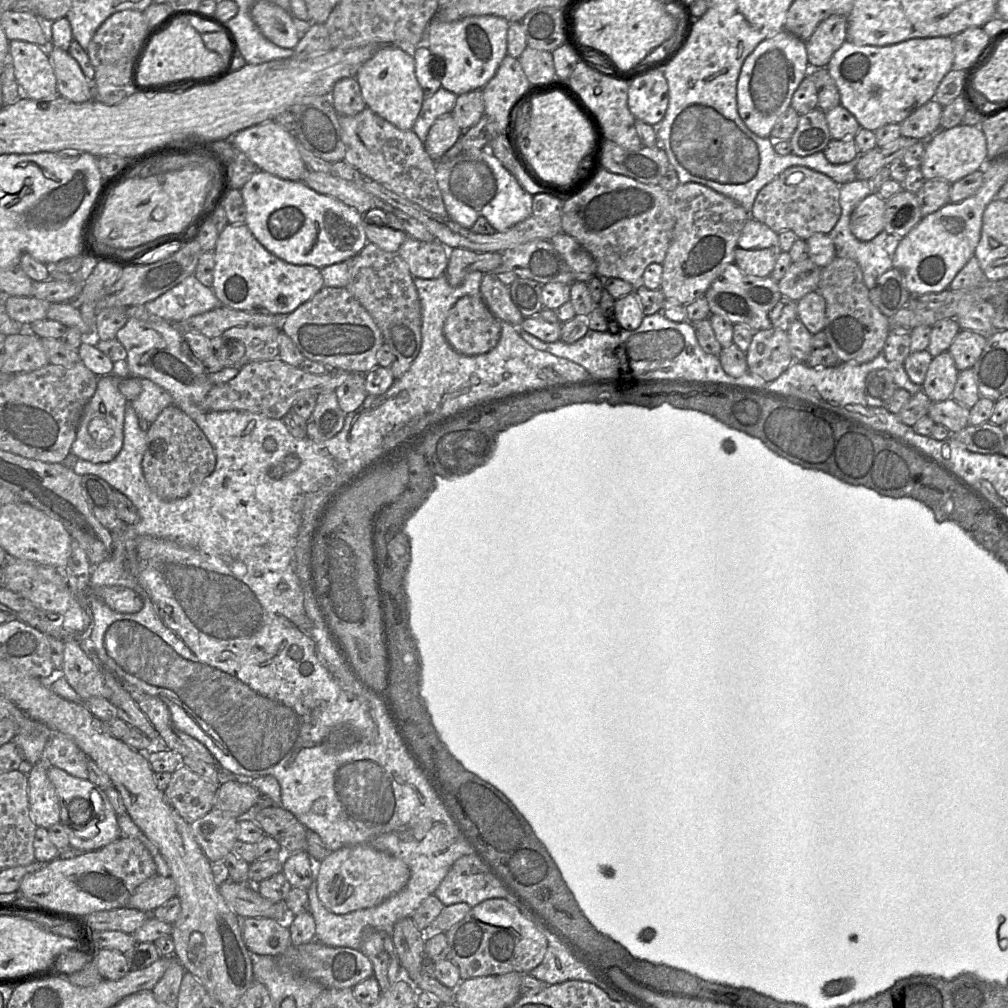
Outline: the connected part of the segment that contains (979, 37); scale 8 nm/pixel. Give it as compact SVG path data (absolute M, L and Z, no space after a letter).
M970 27L953 36L953 68L965 70L983 51L988 39L983 27Z

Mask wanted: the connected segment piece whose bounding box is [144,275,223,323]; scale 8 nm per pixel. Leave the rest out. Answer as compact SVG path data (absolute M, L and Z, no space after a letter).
M194 275L144 305L154 317L178 323L223 306L212 288L204 286Z

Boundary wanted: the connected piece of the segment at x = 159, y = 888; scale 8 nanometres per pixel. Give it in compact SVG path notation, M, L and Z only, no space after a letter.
M156 874L134 890L125 907L152 913L175 896L177 896L177 887L172 877Z

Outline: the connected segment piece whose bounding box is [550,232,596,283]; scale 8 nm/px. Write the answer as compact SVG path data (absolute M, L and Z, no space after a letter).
M560 232L553 236L550 241L569 266L573 282L587 283L596 277L596 264L592 255L576 239Z

